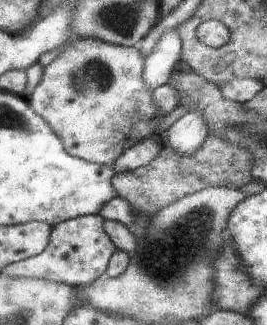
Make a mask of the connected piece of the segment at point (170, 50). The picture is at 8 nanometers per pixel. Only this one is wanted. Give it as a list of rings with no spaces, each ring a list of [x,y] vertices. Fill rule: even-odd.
[[[168,29],[162,33],[162,37],[158,39],[158,43],[154,45],[152,53],[146,57],[144,61],[144,69],[142,69],[142,79],[146,81],[146,85],[154,91],[154,89],[168,83],[173,68],[181,59],[182,43],[179,31]]]

